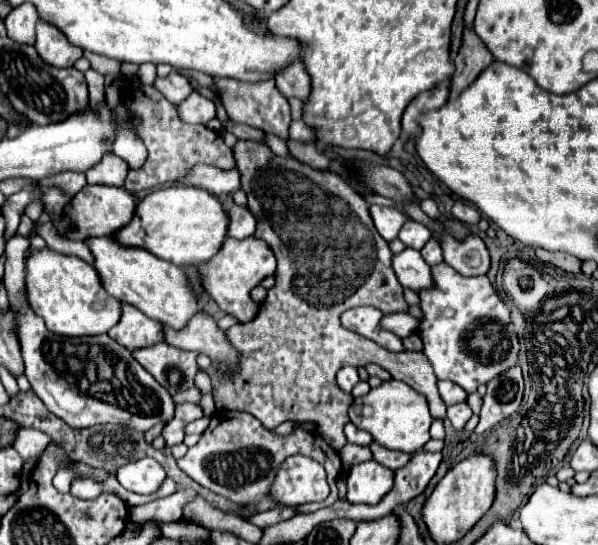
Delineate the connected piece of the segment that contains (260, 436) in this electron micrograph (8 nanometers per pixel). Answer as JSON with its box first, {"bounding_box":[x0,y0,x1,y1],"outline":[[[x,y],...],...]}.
{"bounding_box":[177,412,341,514],"outline":[[[215,412],[211,416],[211,424],[205,430],[205,434],[201,436],[199,444],[189,448],[187,454],[177,460],[179,468],[191,476],[195,482],[199,482],[201,486],[245,506],[253,506],[255,510],[263,512],[263,510],[273,510],[273,508],[281,508],[281,502],[275,502],[271,496],[271,484],[273,478],[277,476],[277,470],[281,468],[281,462],[285,462],[285,458],[293,456],[293,454],[301,454],[307,458],[317,460],[325,472],[327,472],[327,480],[331,486],[331,494],[327,496],[327,500],[319,502],[319,504],[303,504],[297,506],[297,514],[307,514],[307,512],[315,512],[319,508],[331,506],[333,502],[337,502],[337,474],[341,472],[341,460],[339,454],[317,434],[317,432],[305,432],[305,430],[295,430],[289,436],[277,436],[271,434],[269,430],[265,430],[265,426],[261,426],[261,422],[247,414],[247,412]]]}

